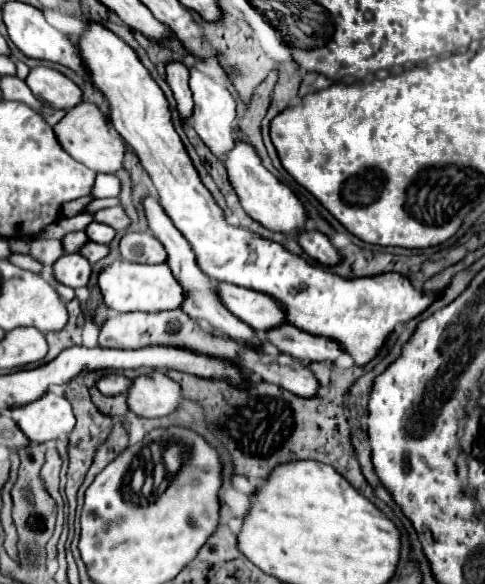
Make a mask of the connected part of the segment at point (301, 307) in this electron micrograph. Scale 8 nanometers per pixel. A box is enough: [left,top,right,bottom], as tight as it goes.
[78,24,432,366]

